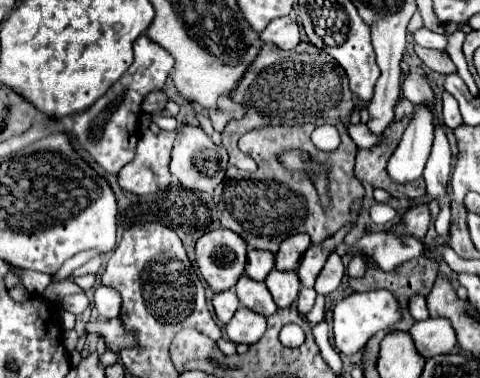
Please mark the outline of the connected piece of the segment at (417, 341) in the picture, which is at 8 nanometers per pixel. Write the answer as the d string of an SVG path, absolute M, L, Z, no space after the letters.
M446 317L440 319L426 319L412 325L410 335L414 339L414 345L418 353L426 357L434 357L440 353L450 353L456 345L456 333L452 329L452 323Z

